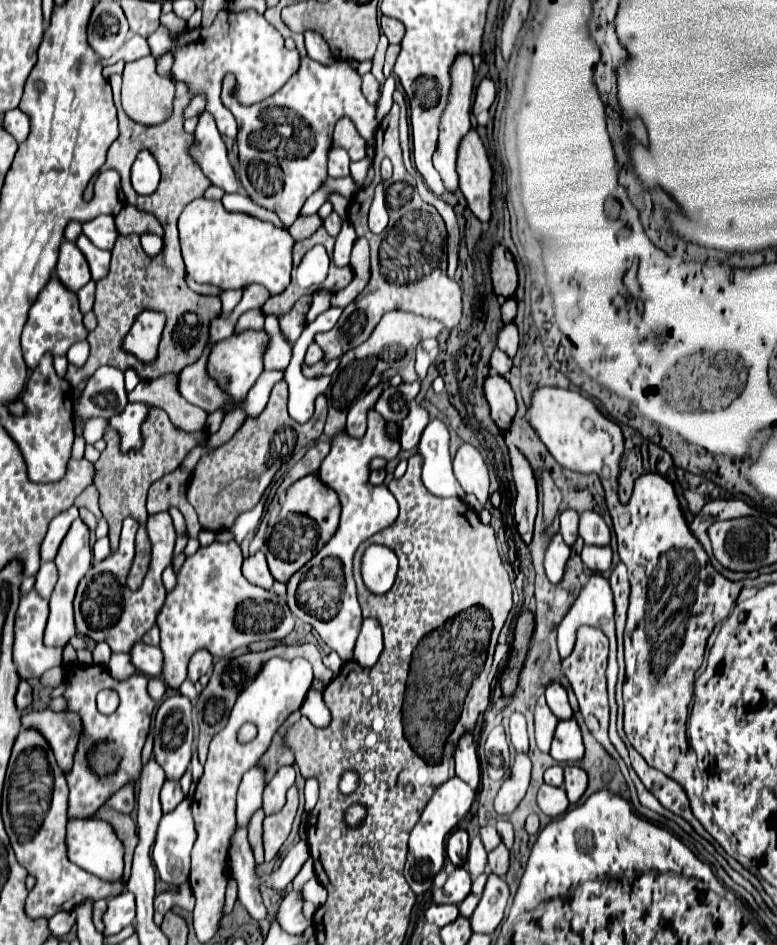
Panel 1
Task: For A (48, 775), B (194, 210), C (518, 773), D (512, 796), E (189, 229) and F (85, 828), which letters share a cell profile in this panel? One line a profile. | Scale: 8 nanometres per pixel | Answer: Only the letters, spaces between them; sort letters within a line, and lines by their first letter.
A
B E
C D
F

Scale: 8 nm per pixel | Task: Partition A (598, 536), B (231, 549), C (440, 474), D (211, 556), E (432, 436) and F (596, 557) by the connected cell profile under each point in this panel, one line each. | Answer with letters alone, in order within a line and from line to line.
A
B D
C E
F

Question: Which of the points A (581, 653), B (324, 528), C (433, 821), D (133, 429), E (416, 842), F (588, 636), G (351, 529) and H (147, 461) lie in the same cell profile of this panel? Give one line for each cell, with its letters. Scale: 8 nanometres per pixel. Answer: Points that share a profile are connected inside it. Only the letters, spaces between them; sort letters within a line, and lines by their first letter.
A F
B
C E
D
G
H

